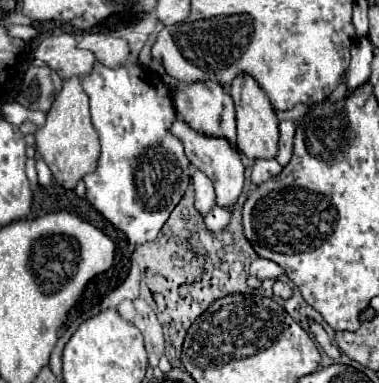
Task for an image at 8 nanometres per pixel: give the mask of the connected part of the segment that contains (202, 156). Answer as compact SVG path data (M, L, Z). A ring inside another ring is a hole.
M180 117L176 119L176 123L172 123L172 135L176 135L182 141L184 153L188 155L190 165L200 169L204 175L208 175L212 179L214 191L216 191L216 205L218 207L228 207L228 211L232 211L232 207L238 201L244 187L244 165L240 161L238 149L234 149L222 137L206 137L202 133L196 133Z

